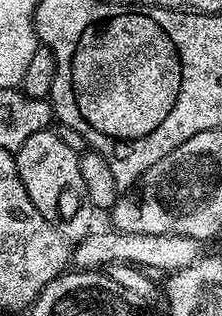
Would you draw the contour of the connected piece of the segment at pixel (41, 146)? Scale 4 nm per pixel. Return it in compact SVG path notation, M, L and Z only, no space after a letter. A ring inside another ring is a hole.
M52 129L35 132L16 151L17 171L31 196L31 204L43 212L43 216L67 240L80 240L94 229L95 211L91 196L87 196L87 184L83 184L83 172L79 172L81 154L73 151Z

